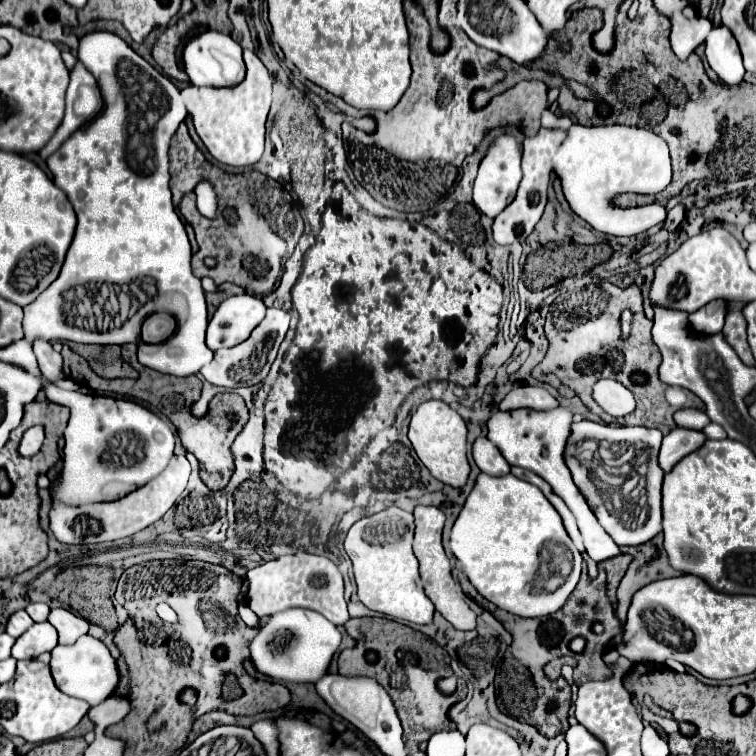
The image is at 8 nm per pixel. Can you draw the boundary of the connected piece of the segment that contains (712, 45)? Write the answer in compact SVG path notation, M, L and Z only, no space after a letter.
M717 26L709 32L705 40L705 54L709 66L715 70L715 74L729 86L741 84L745 76L741 52L737 48L737 42L733 40L733 34L725 26Z

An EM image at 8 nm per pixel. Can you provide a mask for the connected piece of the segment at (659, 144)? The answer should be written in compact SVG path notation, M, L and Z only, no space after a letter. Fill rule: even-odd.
M573 124L567 132L565 142L559 146L553 172L559 176L563 194L571 206L571 210L583 218L591 228L611 236L637 236L651 226L665 220L663 206L639 206L639 208L615 208L611 204L613 192L617 192L617 176L629 168L629 160L637 164L645 152L653 156L657 148L667 148L667 144L647 128L633 128L633 126L581 126Z

